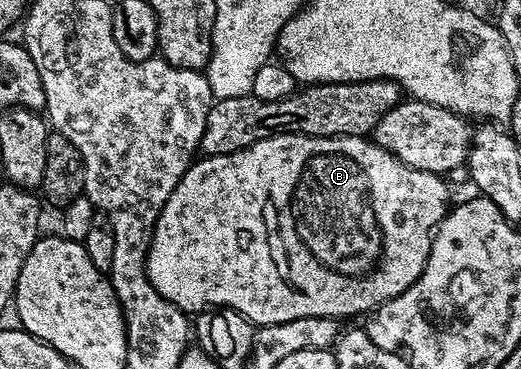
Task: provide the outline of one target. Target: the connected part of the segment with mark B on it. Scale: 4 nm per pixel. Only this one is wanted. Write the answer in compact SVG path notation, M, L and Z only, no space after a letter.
M277 134L231 154L202 156L190 163L156 220L152 244L146 257L148 280L152 280L152 288L156 288L156 292L160 292L164 300L176 304L176 308L187 312L202 310L205 306L236 310L254 323L255 327L284 324L288 320L300 320L304 316L335 320L350 318L353 314L366 316L380 304L403 294L409 286L416 284L416 280L424 272L434 231L446 217L451 205L446 181L443 175L424 172L420 168L404 164L366 136L313 138L303 134Z

